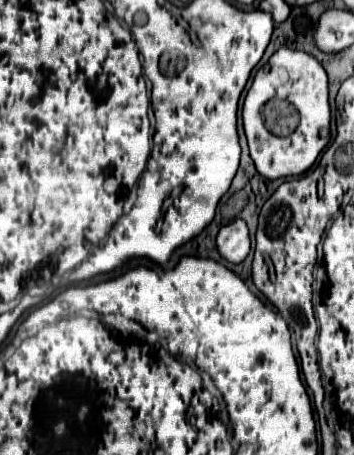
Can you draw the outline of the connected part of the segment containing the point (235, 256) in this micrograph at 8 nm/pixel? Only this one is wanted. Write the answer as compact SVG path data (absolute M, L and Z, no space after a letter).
M234 219L224 225L216 237L218 251L230 263L240 263L250 253L250 233L244 219Z

